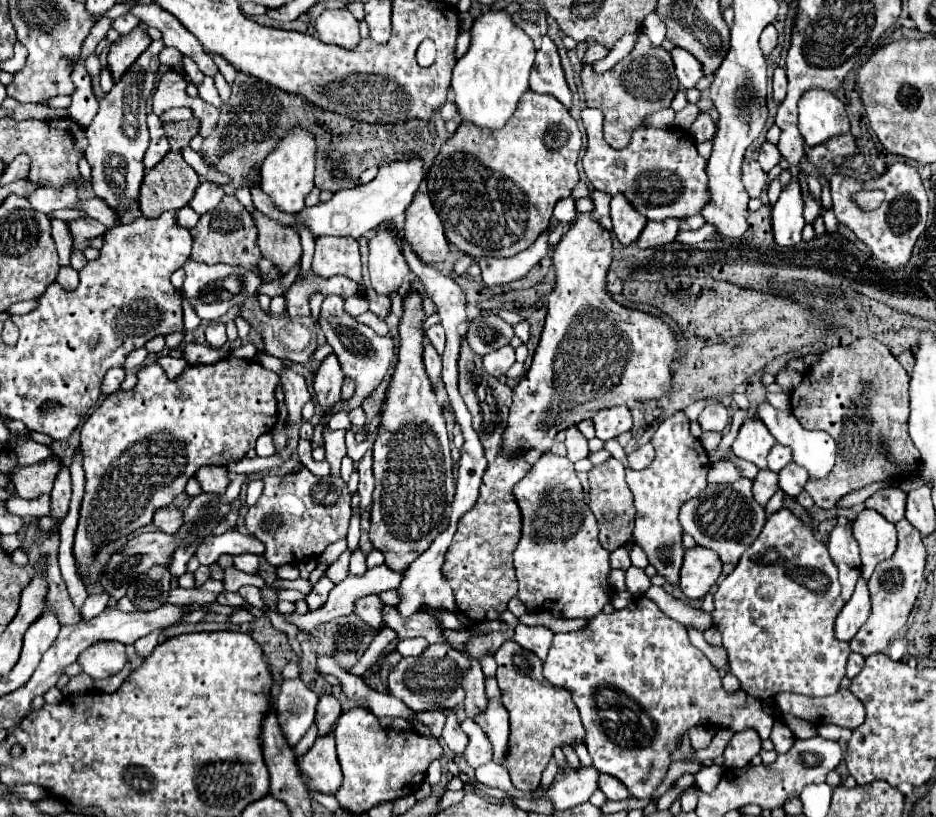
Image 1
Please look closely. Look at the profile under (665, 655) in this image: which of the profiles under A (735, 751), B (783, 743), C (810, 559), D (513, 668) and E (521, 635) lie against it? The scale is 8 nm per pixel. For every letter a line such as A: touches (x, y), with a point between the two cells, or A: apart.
A: touches (751, 728)
B: touches (772, 728)
C: touches (750, 694)
D: touches (571, 698)
E: touches (549, 647)

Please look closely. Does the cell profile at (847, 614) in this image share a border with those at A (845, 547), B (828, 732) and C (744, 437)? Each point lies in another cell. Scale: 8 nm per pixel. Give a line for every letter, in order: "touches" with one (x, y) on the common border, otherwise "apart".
A: touches (854, 589)
B: apart
C: apart

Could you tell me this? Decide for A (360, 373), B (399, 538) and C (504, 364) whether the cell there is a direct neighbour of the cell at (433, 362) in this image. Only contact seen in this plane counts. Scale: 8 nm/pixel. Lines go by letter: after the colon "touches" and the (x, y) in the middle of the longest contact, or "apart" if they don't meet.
A: apart
B: touches (429, 378)
C: apart

